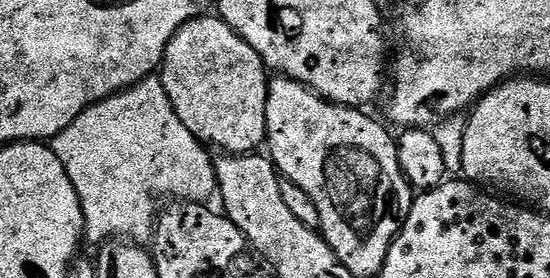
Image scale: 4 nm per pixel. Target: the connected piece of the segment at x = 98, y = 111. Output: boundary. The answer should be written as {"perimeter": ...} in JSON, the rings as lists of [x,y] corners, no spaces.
{"perimeter":[[[156,76],[144,78],[137,86],[87,106],[82,116],[70,124],[70,128],[51,139],[50,145],[58,160],[62,160],[62,168],[66,168],[70,184],[74,184],[74,192],[78,192],[84,217],[84,237],[89,243],[103,244],[109,240],[151,243],[158,217],[156,201],[159,198],[204,204],[211,194],[213,197],[217,193],[213,155],[208,155],[211,153],[204,143],[194,137],[182,120],[178,120],[170,104],[170,96],[166,96],[166,88]]]}

